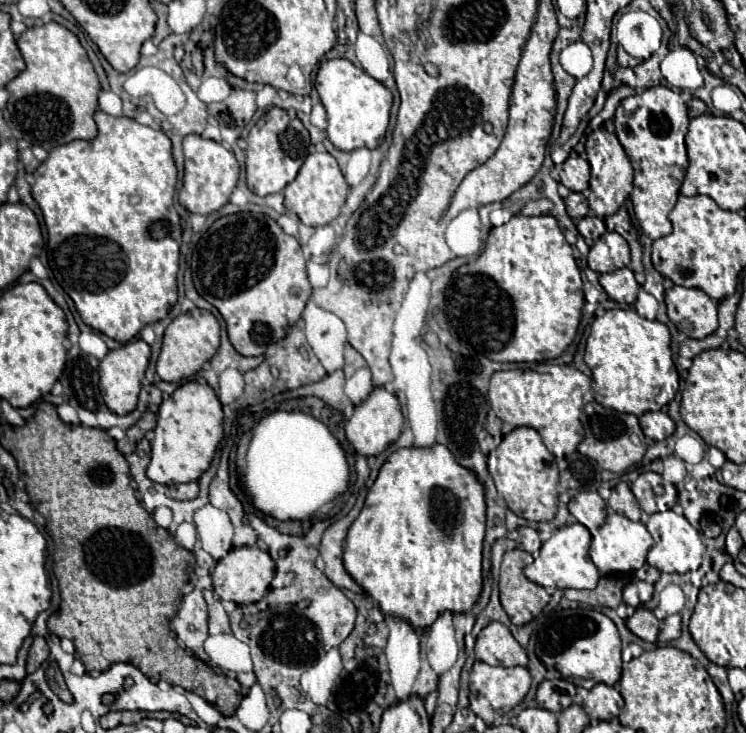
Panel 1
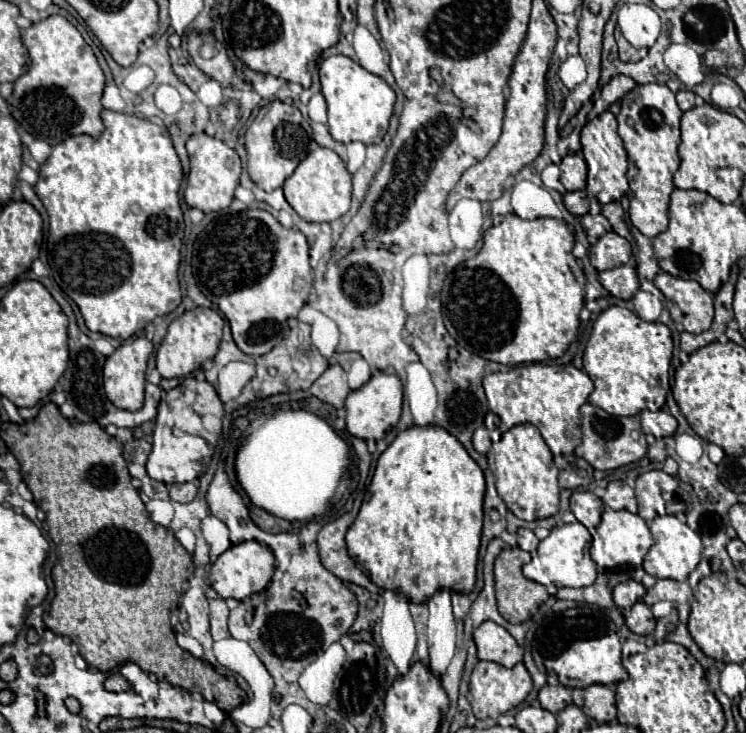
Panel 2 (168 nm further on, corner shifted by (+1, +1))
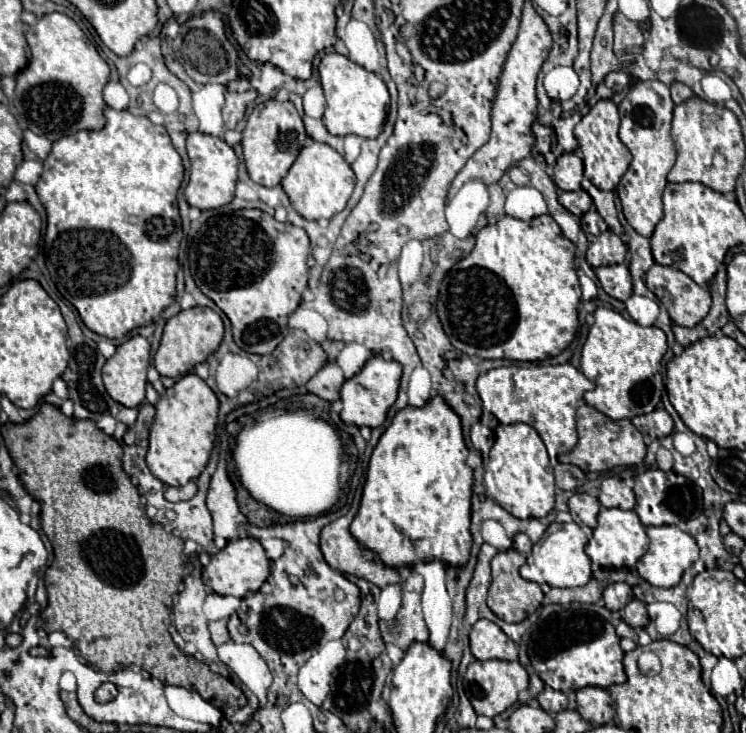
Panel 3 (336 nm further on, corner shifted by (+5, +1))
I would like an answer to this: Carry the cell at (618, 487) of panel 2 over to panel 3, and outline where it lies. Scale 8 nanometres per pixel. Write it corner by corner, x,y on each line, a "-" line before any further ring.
617,476
605,478
601,482
601,494
599,494
599,502
605,508
623,508
623,510
633,510
635,506
635,494
629,486
625,486
625,482

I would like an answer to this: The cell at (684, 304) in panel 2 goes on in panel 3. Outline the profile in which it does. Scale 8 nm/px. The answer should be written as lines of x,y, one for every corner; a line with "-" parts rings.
653,264
645,274
645,284
665,304
671,320
679,326
697,326
711,308
709,290
695,284
677,268

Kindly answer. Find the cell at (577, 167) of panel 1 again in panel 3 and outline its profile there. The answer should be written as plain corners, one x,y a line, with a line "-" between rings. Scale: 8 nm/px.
563,154
557,158
553,182
561,190
579,190
583,180
583,160
577,154

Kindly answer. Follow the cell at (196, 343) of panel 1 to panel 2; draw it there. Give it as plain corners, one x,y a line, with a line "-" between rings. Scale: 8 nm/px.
197,308
197,310
187,310
179,318
175,318
167,334
157,350
157,370
163,378
185,378
197,368
203,366
205,360
211,360
219,348
221,342
221,332
223,332
223,318
211,310
211,308

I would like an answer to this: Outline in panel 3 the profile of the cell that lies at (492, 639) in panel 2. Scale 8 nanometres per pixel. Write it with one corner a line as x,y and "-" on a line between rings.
491,620
475,622
469,638
477,660
517,660
517,644

